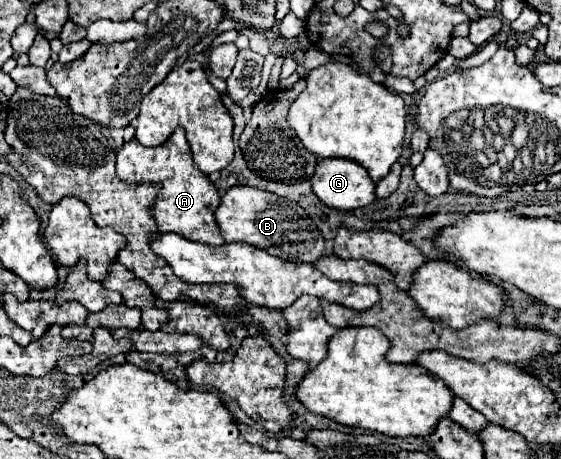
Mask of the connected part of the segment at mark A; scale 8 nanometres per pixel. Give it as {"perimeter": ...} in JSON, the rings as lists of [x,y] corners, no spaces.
{"perimeter":[[[176,129],[168,137],[168,141],[158,147],[144,147],[136,139],[126,141],[116,151],[116,173],[128,183],[154,181],[162,185],[160,195],[150,209],[160,233],[178,233],[190,241],[200,241],[206,245],[224,243],[224,239],[220,237],[220,229],[214,221],[214,211],[220,203],[218,189],[204,173],[200,173],[200,169],[196,169],[184,129]]]}

